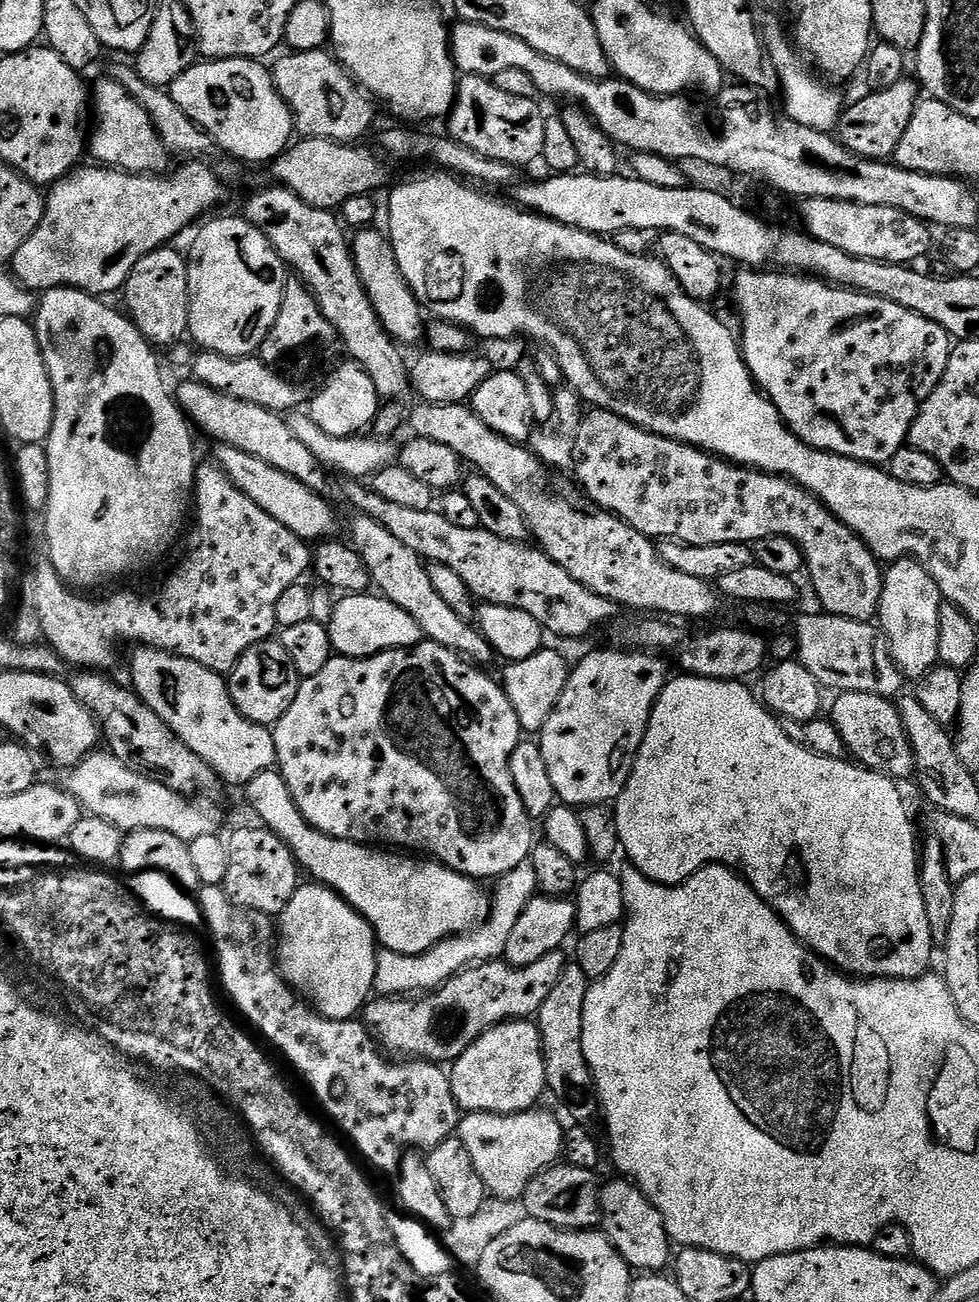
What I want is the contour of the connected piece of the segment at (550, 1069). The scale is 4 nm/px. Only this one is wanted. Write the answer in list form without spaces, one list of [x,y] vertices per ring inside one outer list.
[[[575,962],[565,967],[562,978],[550,990],[546,1002],[542,1002],[534,1020],[540,1029],[544,1061],[546,1062],[546,1085],[549,1093],[560,1096],[560,1100],[572,1111],[573,1121],[592,1122],[601,1115],[600,1098],[596,1094],[596,1083],[592,1077],[590,1066],[586,1062],[586,1054],[582,1050],[582,1010],[586,1010],[588,985],[590,981]]]

